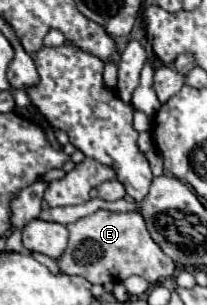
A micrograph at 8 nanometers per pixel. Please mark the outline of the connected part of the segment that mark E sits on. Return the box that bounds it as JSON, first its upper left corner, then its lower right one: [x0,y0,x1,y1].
[58,210,176,284]

